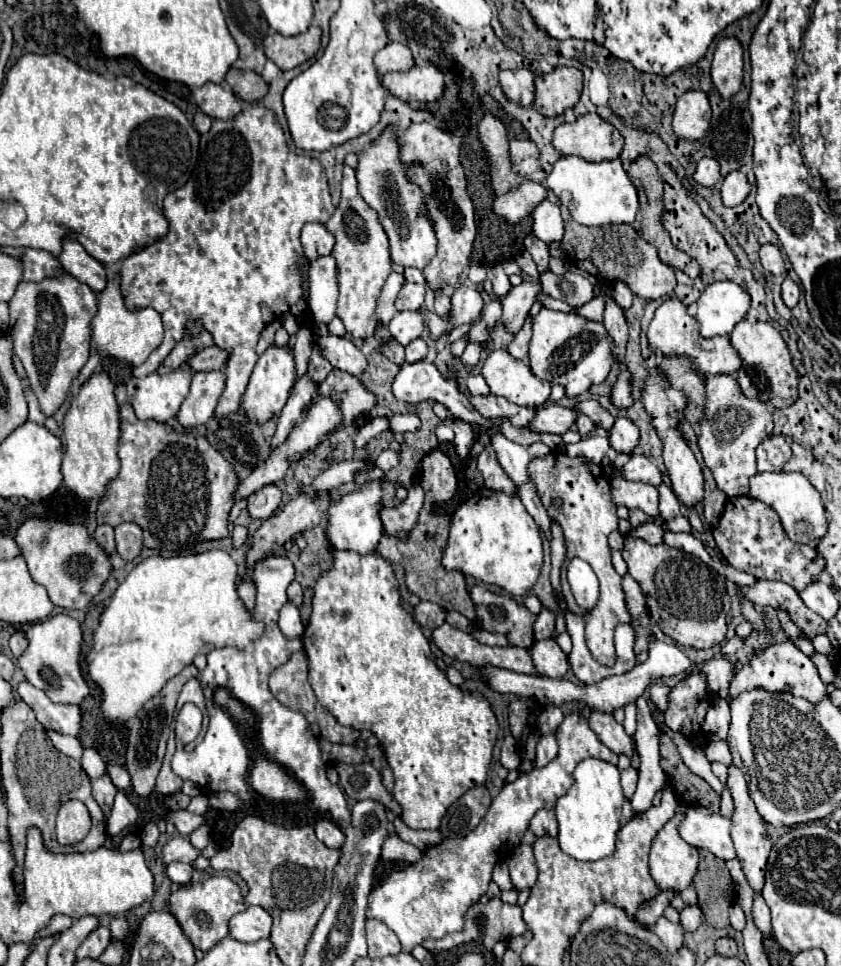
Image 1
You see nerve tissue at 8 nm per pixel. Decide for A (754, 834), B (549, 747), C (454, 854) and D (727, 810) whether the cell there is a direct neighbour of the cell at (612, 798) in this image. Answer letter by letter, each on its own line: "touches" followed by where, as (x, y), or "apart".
A: apart
B: apart
C: touches (574, 769)
D: apart

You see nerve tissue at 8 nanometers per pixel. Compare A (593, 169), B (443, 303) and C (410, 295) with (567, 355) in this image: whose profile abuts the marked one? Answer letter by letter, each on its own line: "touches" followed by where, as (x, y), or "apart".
A: apart
B: apart
C: apart

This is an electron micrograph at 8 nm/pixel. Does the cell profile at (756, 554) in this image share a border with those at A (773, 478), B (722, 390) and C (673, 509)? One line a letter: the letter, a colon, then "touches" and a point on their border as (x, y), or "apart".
A: touches (780, 521)
B: touches (737, 496)
C: apart

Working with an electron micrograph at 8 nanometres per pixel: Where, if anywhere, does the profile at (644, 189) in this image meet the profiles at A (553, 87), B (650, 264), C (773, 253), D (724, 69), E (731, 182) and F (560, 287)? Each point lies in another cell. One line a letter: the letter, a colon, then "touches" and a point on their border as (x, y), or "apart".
A: apart
B: touches (654, 246)
C: apart
D: apart
E: apart
F: apart

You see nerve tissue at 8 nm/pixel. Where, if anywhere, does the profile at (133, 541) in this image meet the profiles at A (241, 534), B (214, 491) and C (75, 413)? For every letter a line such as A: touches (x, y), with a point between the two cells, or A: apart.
A: apart
B: touches (138, 526)
C: apart

